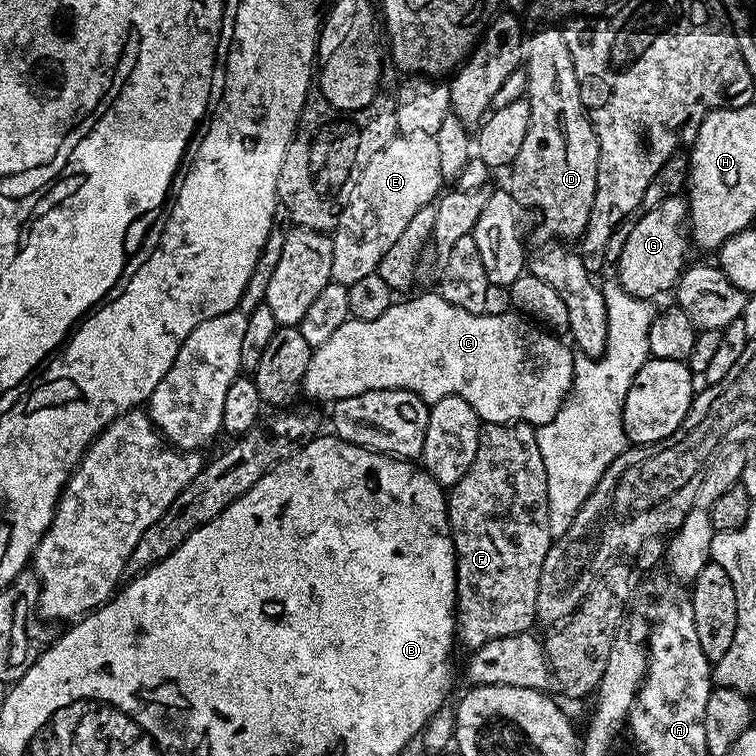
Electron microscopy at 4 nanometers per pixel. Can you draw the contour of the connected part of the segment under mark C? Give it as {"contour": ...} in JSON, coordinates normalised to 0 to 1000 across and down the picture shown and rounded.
{"contour":[[[575,385],[571,386],[563,388],[562,392],[550,392],[546,397],[534,397],[530,402],[529,398],[521,399],[513,406],[511,415],[504,415],[503,419],[493,423],[467,423],[463,421],[458,426],[452,426],[452,431],[447,431],[446,439],[437,447],[431,447],[431,452],[426,452],[426,458],[413,462],[410,484],[405,487],[399,509],[401,522],[403,525],[407,522],[413,529],[443,532],[452,526],[468,526],[468,521],[484,521],[489,516],[525,513],[526,516],[542,516],[548,521],[553,521],[560,529],[566,530],[567,536],[578,534],[581,529],[591,524],[616,526],[616,532],[622,532],[622,537],[627,537],[627,542],[635,549],[640,561],[685,561],[692,558],[713,563],[728,558],[728,553],[733,553],[733,548],[738,548],[738,542],[751,528],[751,517],[757,513],[758,462],[750,454],[746,456],[739,450],[742,447],[739,443],[710,431],[702,422],[694,421],[681,411],[675,410],[669,415],[659,415],[657,418],[618,414],[616,410],[597,403],[590,394]]]}

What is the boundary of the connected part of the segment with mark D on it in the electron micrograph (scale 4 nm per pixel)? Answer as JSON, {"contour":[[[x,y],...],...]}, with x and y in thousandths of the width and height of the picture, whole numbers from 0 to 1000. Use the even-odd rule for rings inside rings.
{"contour":[[[714,34],[696,53],[696,94],[701,140],[701,172],[680,213],[688,249],[698,265],[705,265],[720,284],[725,307],[741,320],[762,320],[780,294],[780,272],[791,246],[794,194],[783,159],[767,128],[754,61],[749,61],[745,41],[735,34]]]}

